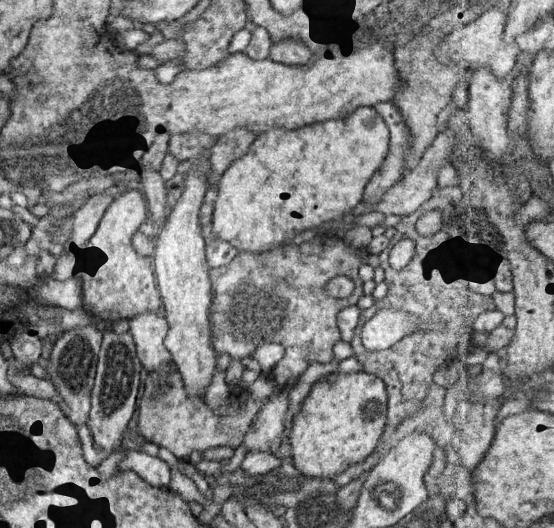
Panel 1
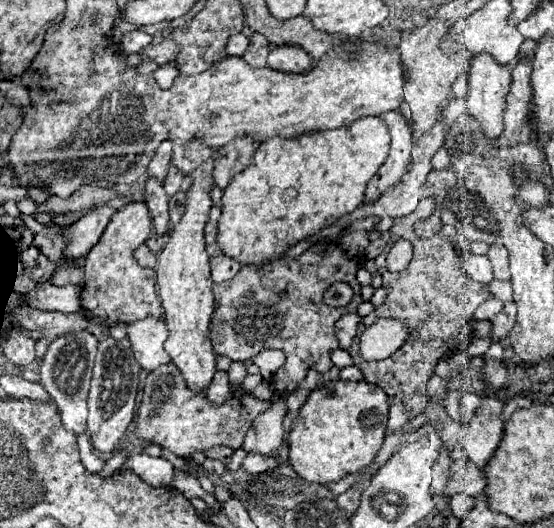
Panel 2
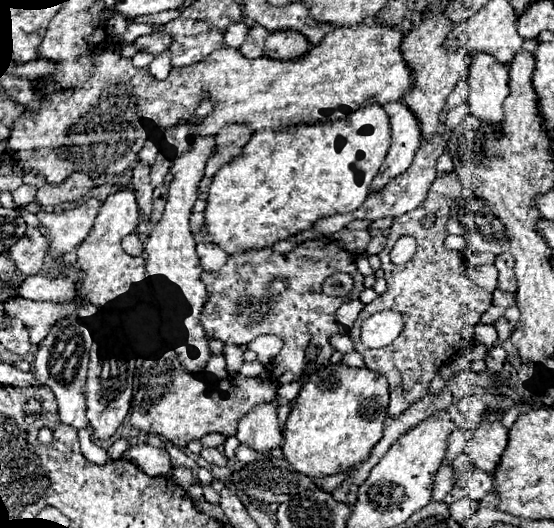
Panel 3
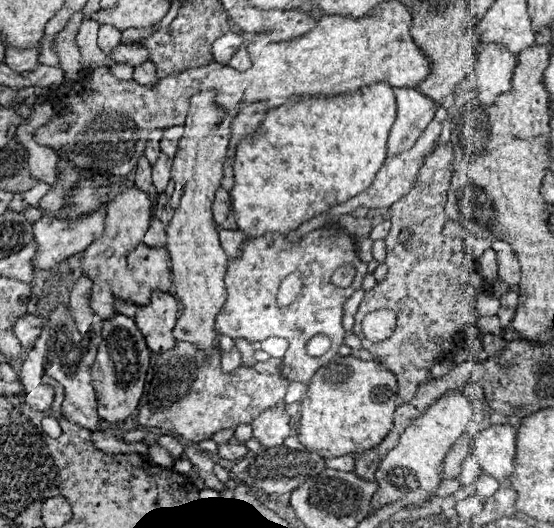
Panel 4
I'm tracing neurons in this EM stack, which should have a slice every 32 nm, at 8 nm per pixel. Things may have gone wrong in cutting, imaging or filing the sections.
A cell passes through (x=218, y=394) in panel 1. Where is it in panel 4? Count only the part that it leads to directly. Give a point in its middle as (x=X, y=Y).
(x=231, y=361)

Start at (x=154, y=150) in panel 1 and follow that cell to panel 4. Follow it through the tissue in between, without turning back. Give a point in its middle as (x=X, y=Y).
(x=153, y=146)

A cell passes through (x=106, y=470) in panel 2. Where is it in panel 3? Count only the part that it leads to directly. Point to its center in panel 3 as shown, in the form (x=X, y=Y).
(x=117, y=450)

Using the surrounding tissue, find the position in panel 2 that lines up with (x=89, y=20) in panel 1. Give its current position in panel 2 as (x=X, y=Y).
(x=99, y=25)

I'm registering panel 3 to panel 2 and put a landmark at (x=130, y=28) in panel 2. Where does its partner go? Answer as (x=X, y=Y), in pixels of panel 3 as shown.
(x=131, y=19)

